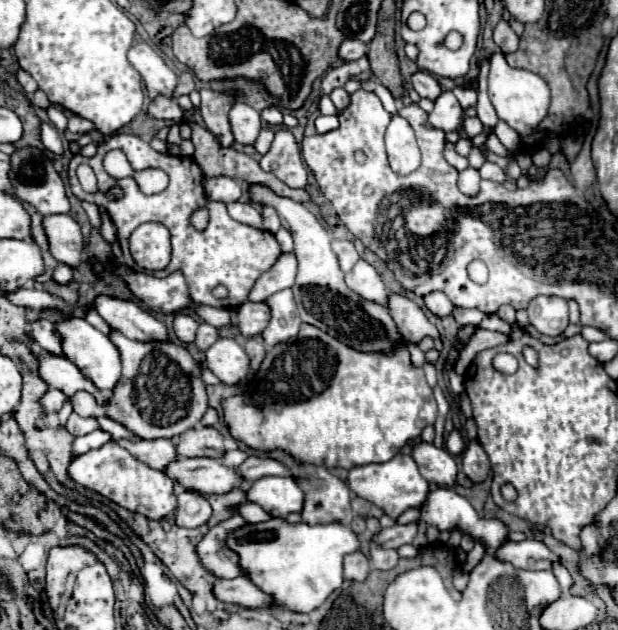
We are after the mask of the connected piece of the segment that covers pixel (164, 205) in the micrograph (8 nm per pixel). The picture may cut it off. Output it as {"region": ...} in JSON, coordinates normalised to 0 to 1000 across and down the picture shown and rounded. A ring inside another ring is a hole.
{"region":[[[194,211],[194,214],[172,217],[165,227],[159,227],[159,240],[155,240],[152,249],[120,246],[113,262],[110,262],[110,290],[113,290],[117,306],[126,316],[149,319],[149,322],[168,329],[178,338],[178,344],[181,344],[181,351],[184,351],[184,357],[191,363],[191,383],[194,383],[194,392],[197,392],[197,402],[201,402],[201,417],[204,417],[204,424],[210,424],[217,430],[233,433],[233,427],[227,427],[217,417],[217,411],[210,408],[210,398],[207,398],[210,370],[223,357],[230,357],[236,351],[265,354],[275,363],[275,373],[278,373],[278,421],[272,421],[265,430],[243,430],[243,437],[269,440],[272,433],[291,427],[298,433],[298,440],[301,440],[307,475],[317,484],[340,484],[340,487],[353,487],[353,490],[385,490],[395,478],[401,478],[401,465],[405,465],[411,446],[424,433],[430,433],[447,417],[447,411],[456,405],[453,386],[447,383],[447,376],[437,367],[421,367],[421,363],[411,363],[405,357],[392,357],[392,354],[379,351],[369,341],[366,325],[359,319],[340,319],[333,313],[333,303],[330,303],[330,294],[327,294],[330,290],[330,275],[327,275],[324,262],[314,252],[307,252],[307,249],[282,249],[275,243],[256,243],[236,224],[230,224],[220,214]],[[181,237],[197,237],[217,271],[230,271],[230,268],[243,268],[243,265],[269,271],[272,281],[275,281],[272,297],[262,306],[233,310],[217,281],[201,281],[201,284],[178,281],[172,275],[168,262],[165,262],[165,252]],[[129,259],[142,259],[152,268],[155,284],[159,284],[159,303],[155,306],[139,306],[133,300],[133,294],[129,294],[129,287],[123,281],[123,265]],[[181,297],[194,297],[201,303],[201,310],[191,313],[191,316],[178,316],[175,303]],[[317,329],[333,329],[340,335],[340,354],[337,354],[337,363],[330,370],[317,367],[304,351],[311,332],[317,332]],[[353,449],[369,456],[369,462],[372,462],[369,475],[356,478],[356,475],[340,468],[340,462]]]}

